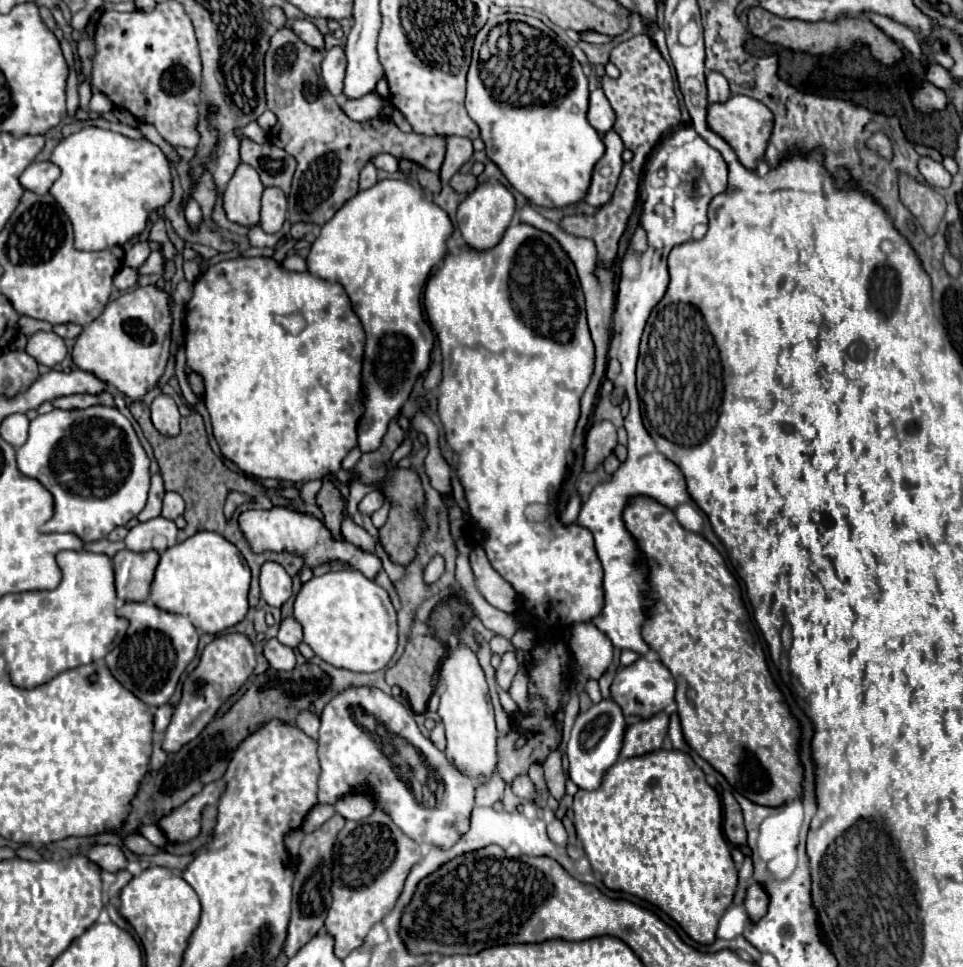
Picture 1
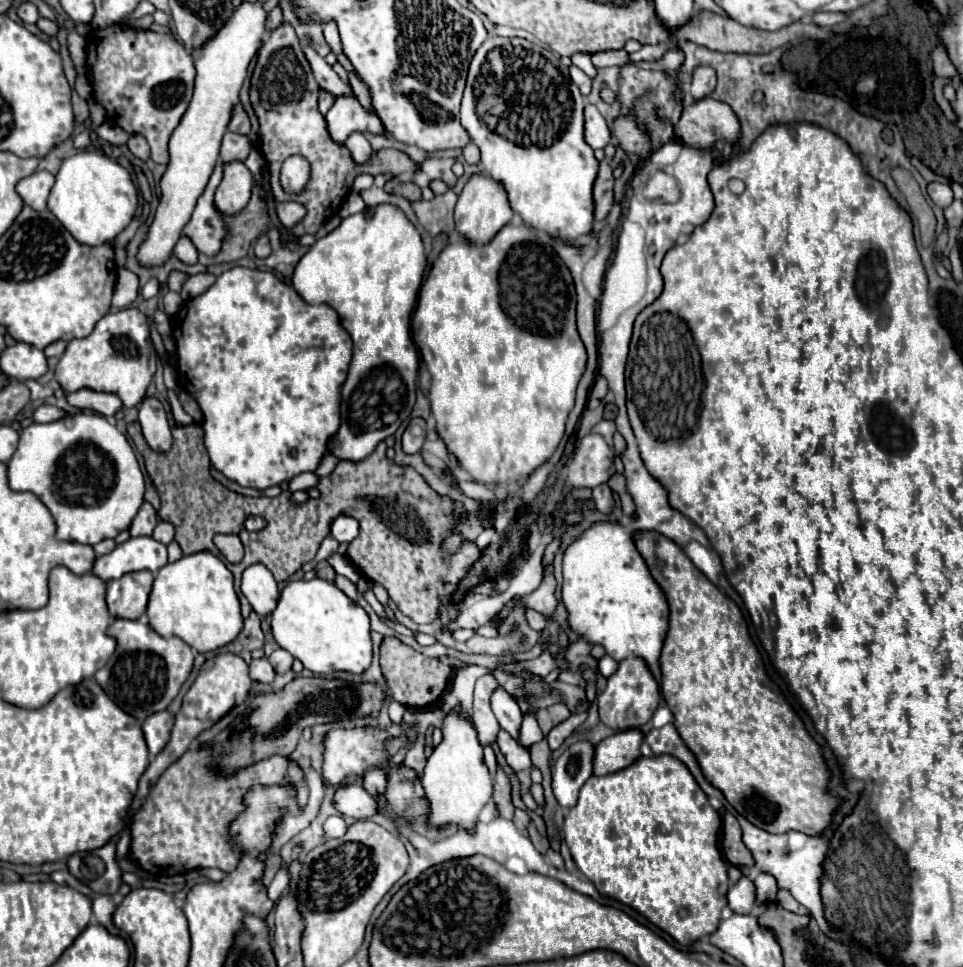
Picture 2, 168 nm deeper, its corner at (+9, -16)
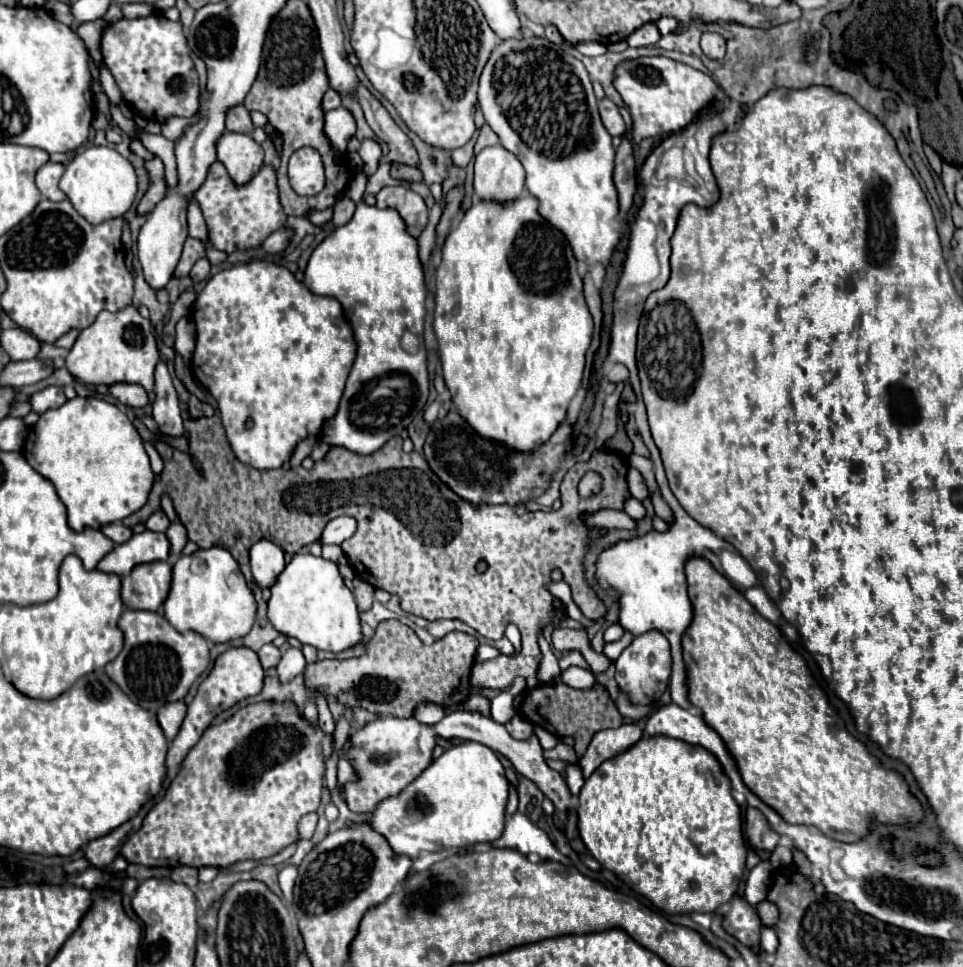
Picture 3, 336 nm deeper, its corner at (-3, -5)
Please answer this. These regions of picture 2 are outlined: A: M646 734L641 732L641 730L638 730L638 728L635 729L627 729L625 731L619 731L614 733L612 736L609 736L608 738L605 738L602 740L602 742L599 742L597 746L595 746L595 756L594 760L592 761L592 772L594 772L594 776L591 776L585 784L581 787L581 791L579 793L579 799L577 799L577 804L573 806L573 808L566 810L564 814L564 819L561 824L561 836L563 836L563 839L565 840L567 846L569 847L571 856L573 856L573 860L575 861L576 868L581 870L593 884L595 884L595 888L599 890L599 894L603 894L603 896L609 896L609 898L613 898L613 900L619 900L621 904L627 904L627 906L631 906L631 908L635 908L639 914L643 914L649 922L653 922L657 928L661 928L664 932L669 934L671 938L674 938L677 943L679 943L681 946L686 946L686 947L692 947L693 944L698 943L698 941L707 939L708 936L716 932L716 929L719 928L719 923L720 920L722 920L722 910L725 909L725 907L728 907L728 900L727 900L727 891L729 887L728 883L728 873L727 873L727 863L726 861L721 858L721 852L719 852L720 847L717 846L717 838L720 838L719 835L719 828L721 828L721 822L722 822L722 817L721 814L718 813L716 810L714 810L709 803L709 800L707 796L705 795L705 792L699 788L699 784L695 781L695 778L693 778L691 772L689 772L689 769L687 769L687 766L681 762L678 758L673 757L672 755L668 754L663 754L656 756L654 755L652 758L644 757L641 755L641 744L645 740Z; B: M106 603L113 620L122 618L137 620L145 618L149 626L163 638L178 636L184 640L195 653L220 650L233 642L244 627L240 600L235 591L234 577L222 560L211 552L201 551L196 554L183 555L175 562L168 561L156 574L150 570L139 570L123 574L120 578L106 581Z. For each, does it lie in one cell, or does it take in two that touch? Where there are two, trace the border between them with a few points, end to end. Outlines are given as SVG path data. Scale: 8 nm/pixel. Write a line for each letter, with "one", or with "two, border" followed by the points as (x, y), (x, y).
A: two, border (641, 757), (613, 773), (594, 775)
B: two, border (155, 574), (148, 593), (145, 617)

